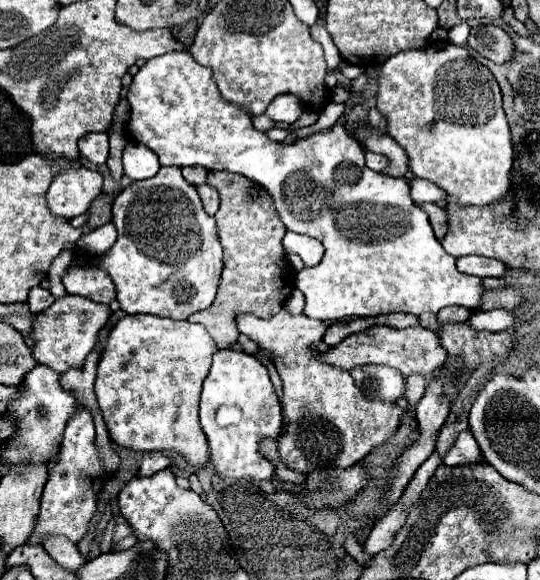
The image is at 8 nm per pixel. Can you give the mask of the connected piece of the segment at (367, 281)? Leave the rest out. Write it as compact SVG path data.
M170 52L170 54L162 54L158 58L150 58L138 72L136 76L132 78L132 84L128 88L128 102L132 106L132 114L130 114L130 120L126 124L126 132L132 140L148 146L158 158L160 158L160 164L162 166L204 166L206 170L214 172L214 170L228 170L228 172L236 172L236 174L242 174L254 182L258 182L260 186L264 186L268 190L268 194L272 196L274 200L274 206L276 206L276 212L280 214L286 230L292 230L296 234L306 234L310 238L316 238L322 242L324 246L324 258L318 266L314 268L304 268L296 274L296 288L302 290L302 294L306 296L306 308L304 308L304 314L310 316L310 318L316 318L316 320L342 320L346 316L360 316L360 318L366 318L366 316L380 316L380 314L390 314L390 312L408 312L408 314L424 314L424 312L432 312L436 314L438 310L446 308L446 306L464 306L468 310L476 310L482 302L482 296L486 294L486 288L482 286L482 278L476 278L476 276L468 276L468 274L462 274L458 272L456 268L456 258L446 254L446 250L442 248L442 244L436 240L434 236L434 230L430 226L430 220L428 220L428 214L418 208L414 204L414 200L410 198L410 188L408 188L408 180L406 178L394 178L394 176L388 176L388 174L382 174L382 172L374 172L366 166L364 162L364 148L346 132L344 124L342 122L336 122L332 128L328 130L320 130L320 132L312 132L292 144L280 144L280 142L270 142L266 138L264 132L258 132L254 130L252 126L252 118L248 118L248 114L240 108L234 108L232 104L224 102L220 92L218 92L218 86L212 78L212 70L198 64L190 52Z

